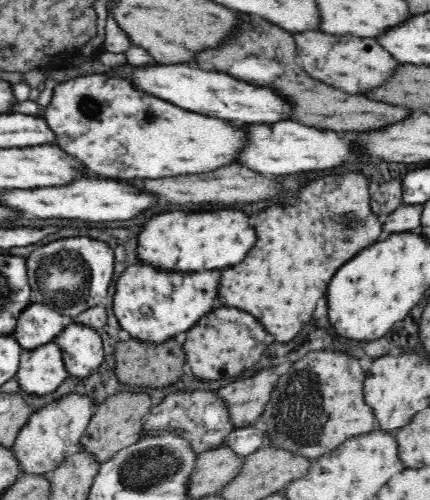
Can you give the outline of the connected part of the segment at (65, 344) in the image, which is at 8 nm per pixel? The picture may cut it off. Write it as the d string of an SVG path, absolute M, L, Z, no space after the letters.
M81 323L63 328L55 338L63 353L69 374L87 378L95 374L104 361L102 336Z

